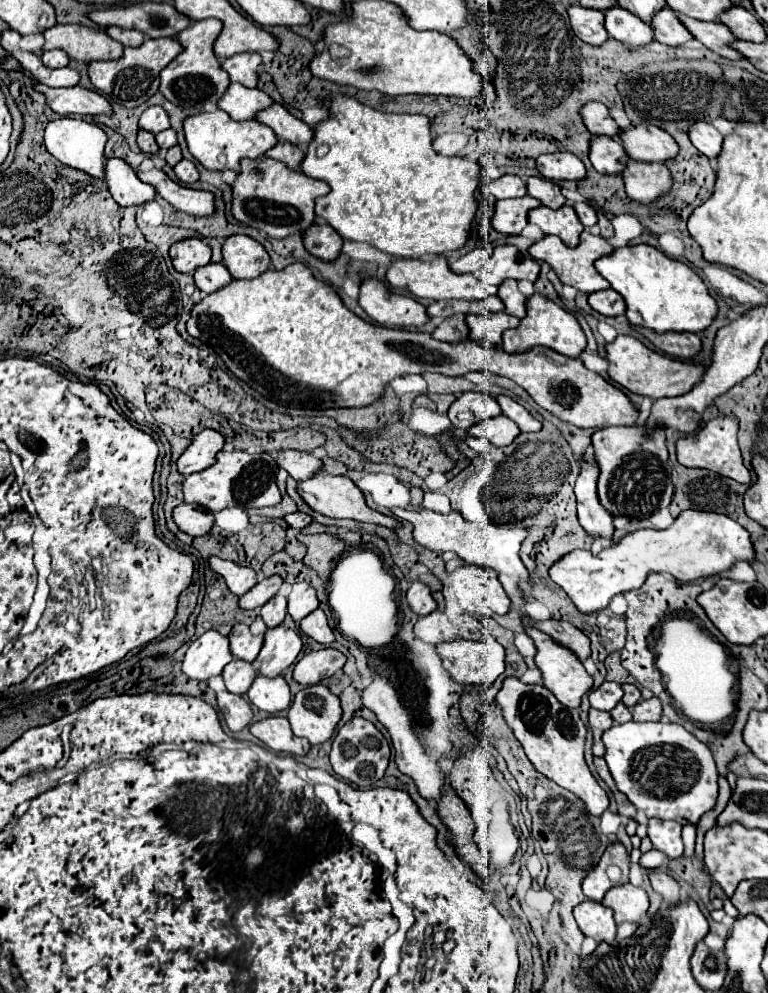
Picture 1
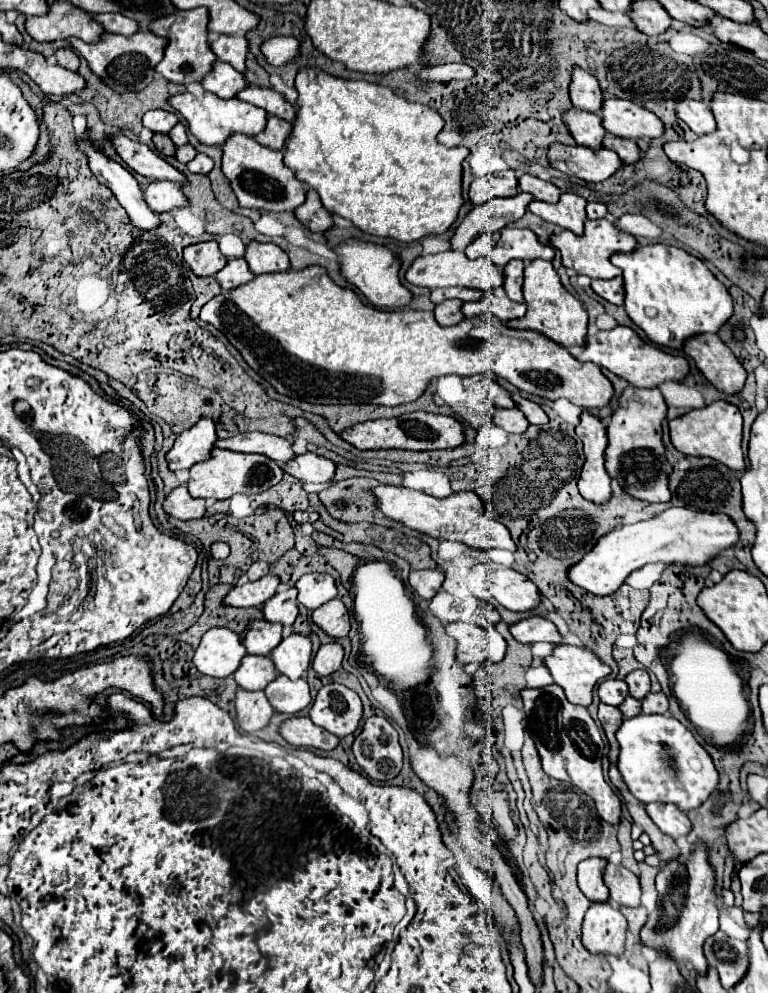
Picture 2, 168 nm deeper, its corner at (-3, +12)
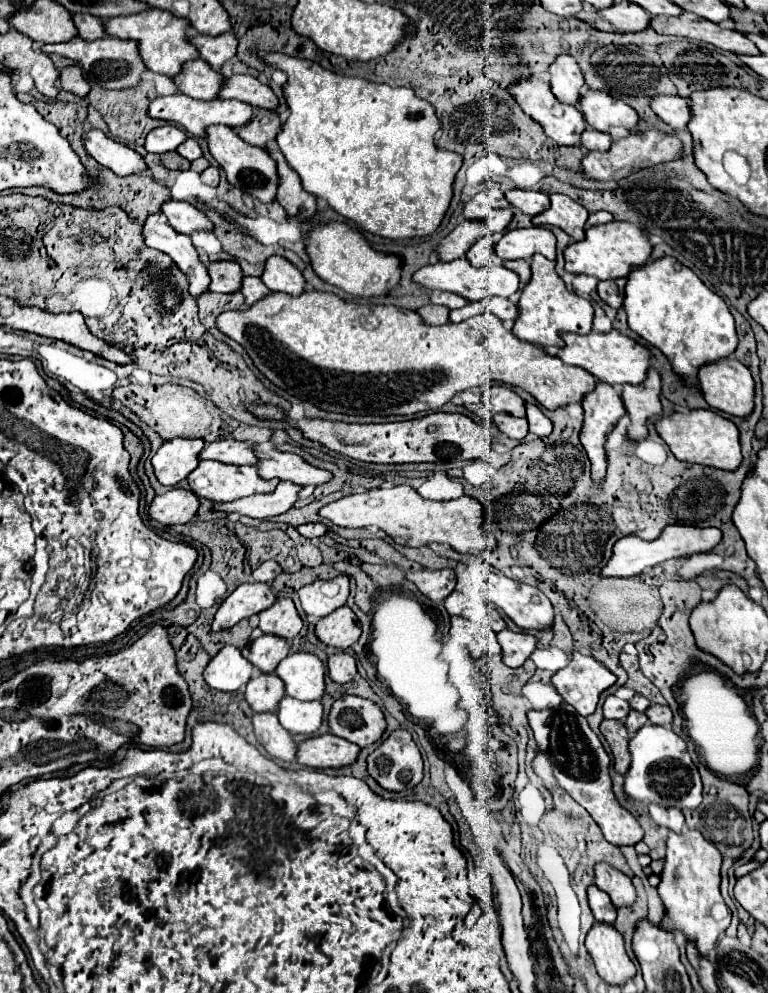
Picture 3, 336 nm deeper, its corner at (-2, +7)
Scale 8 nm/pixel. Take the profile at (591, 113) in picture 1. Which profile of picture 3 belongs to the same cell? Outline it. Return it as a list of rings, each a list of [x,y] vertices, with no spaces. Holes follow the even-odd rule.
[[[559,56],[551,66],[551,92],[565,104],[579,106],[581,88],[585,86],[583,72],[571,56]]]

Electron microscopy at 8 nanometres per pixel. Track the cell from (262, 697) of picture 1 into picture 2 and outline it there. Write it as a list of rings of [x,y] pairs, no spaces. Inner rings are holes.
[[[278,675],[266,689],[264,689],[268,701],[272,703],[274,711],[298,715],[304,709],[312,705],[312,695],[306,679],[286,679],[284,675]]]

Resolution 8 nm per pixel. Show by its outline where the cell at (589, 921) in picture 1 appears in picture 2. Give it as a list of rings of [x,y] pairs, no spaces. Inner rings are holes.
[[[592,903],[582,925],[582,945],[594,955],[620,957],[626,951],[626,917],[610,903]]]

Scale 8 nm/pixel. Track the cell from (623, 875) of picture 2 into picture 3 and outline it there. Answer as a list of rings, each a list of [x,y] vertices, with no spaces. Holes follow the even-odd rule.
[[[605,862],[595,866],[595,884],[611,896],[615,906],[631,906],[635,902],[635,886],[631,878]]]

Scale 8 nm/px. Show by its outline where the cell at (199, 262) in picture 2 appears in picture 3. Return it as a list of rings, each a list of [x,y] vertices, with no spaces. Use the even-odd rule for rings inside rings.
[[[219,260],[207,264],[207,272],[211,278],[209,290],[213,292],[235,292],[241,286],[241,268],[233,260]]]

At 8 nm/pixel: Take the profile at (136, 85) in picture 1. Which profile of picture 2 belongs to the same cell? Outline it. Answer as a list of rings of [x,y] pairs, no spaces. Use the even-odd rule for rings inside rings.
[[[138,31],[130,37],[104,33],[96,43],[84,43],[82,39],[72,37],[70,45],[88,61],[92,73],[96,73],[110,89],[124,93],[124,91],[142,91],[152,81],[154,67],[164,57],[166,39],[148,31]]]

